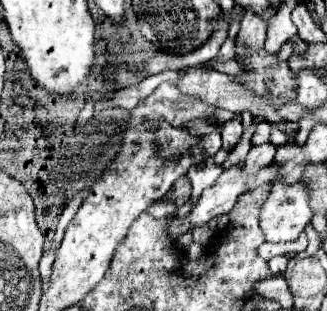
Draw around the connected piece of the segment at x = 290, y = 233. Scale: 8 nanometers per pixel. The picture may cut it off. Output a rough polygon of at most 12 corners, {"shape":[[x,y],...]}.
{"shape":[[274,181],[260,217],[266,241],[310,221],[310,187]]}

